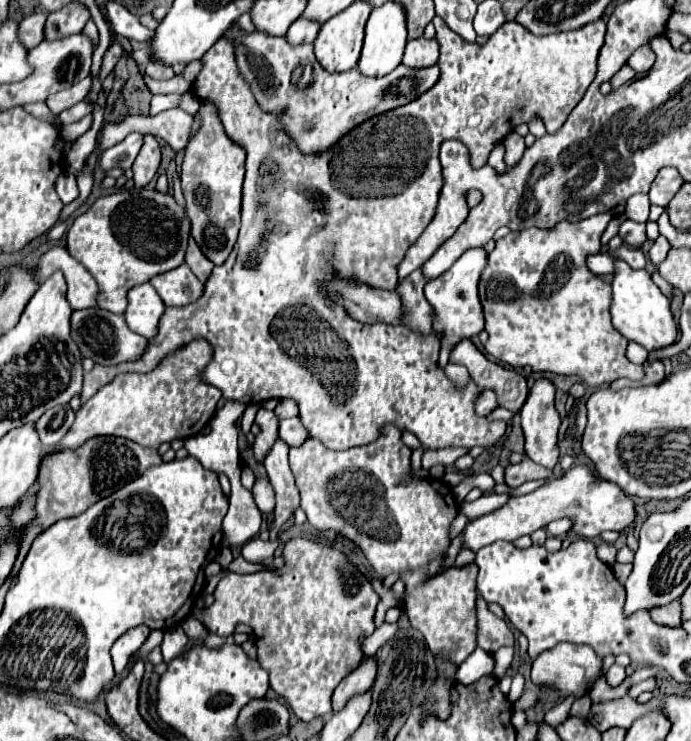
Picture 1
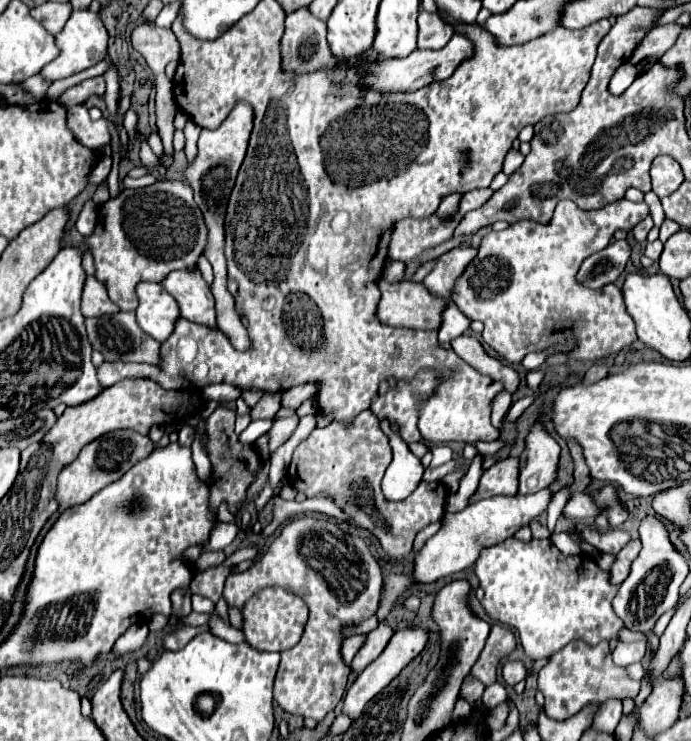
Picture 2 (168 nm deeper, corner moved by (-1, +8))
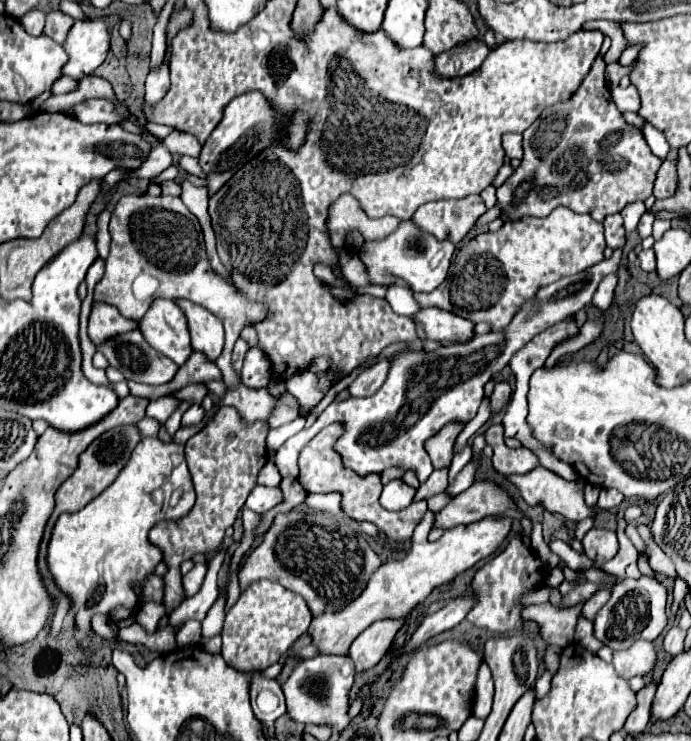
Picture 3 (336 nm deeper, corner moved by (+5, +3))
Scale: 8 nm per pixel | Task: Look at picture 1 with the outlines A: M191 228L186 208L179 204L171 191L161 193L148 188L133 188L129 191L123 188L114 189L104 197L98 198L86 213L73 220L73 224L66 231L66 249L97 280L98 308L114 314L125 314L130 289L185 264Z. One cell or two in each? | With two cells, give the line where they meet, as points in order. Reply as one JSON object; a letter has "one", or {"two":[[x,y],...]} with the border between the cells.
{"A":"one"}

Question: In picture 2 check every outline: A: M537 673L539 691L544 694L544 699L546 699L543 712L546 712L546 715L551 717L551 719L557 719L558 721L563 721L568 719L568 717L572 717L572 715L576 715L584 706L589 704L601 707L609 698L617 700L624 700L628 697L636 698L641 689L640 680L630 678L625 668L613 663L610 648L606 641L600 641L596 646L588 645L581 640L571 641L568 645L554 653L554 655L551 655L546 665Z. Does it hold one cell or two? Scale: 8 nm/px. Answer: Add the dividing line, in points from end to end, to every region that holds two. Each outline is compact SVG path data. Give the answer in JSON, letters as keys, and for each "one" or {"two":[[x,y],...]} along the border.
{"A":"one"}

